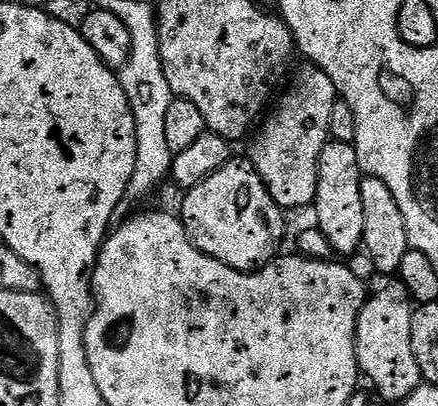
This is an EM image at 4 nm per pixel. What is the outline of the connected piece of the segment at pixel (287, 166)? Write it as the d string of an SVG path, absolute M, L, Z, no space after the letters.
M304 65L297 73L292 88L281 97L280 104L271 108L272 116L270 111L263 120L264 128L255 132L257 135L252 143L250 162L262 177L270 197L274 197L282 209L315 204L320 154L330 141L330 113L334 113L337 102L334 81L330 81L322 69Z

